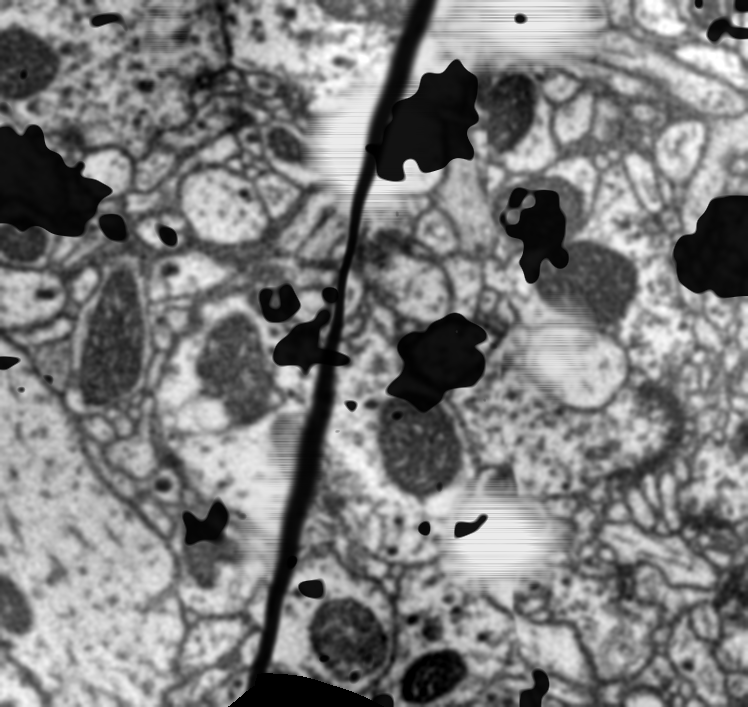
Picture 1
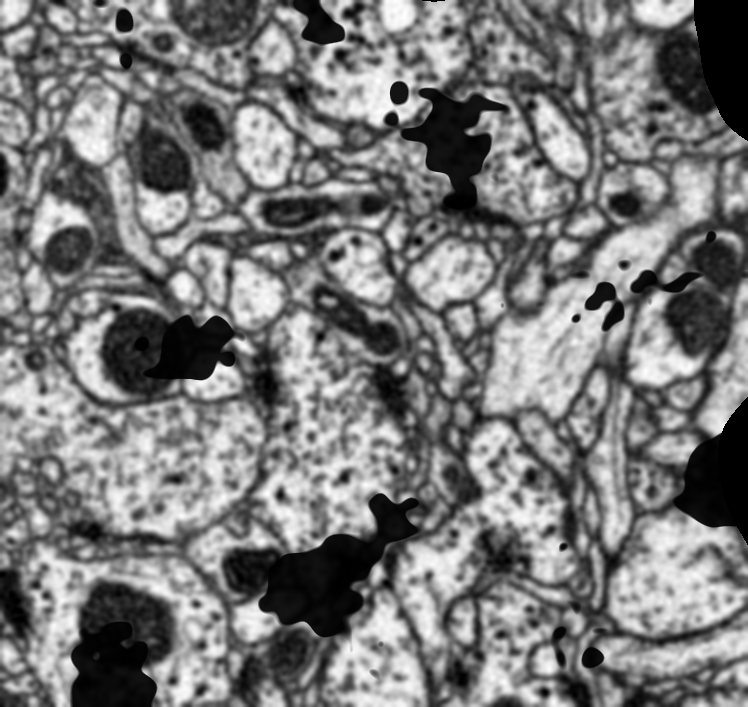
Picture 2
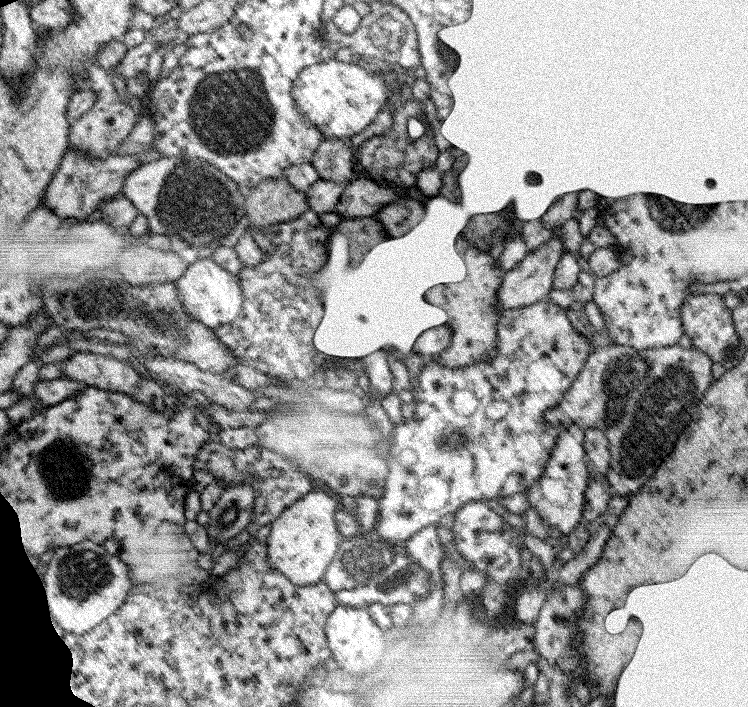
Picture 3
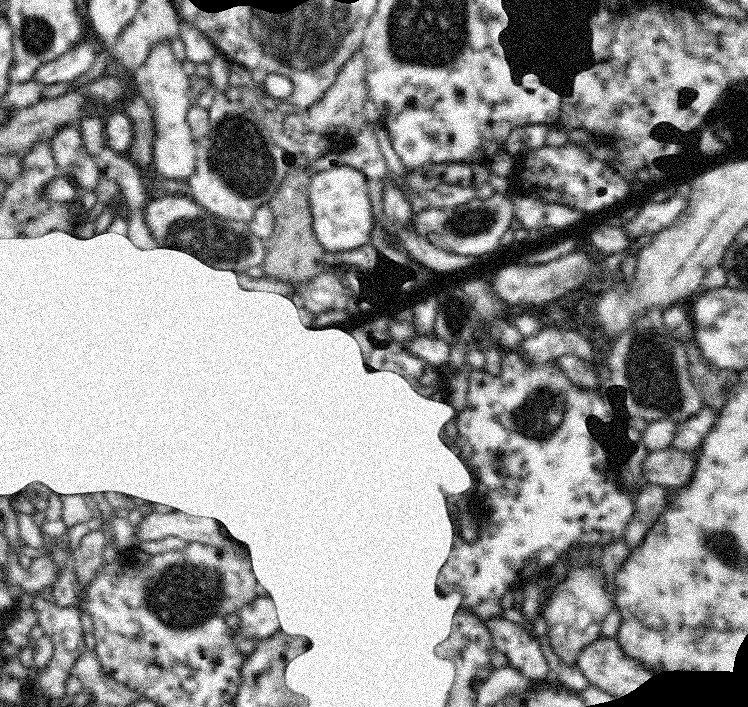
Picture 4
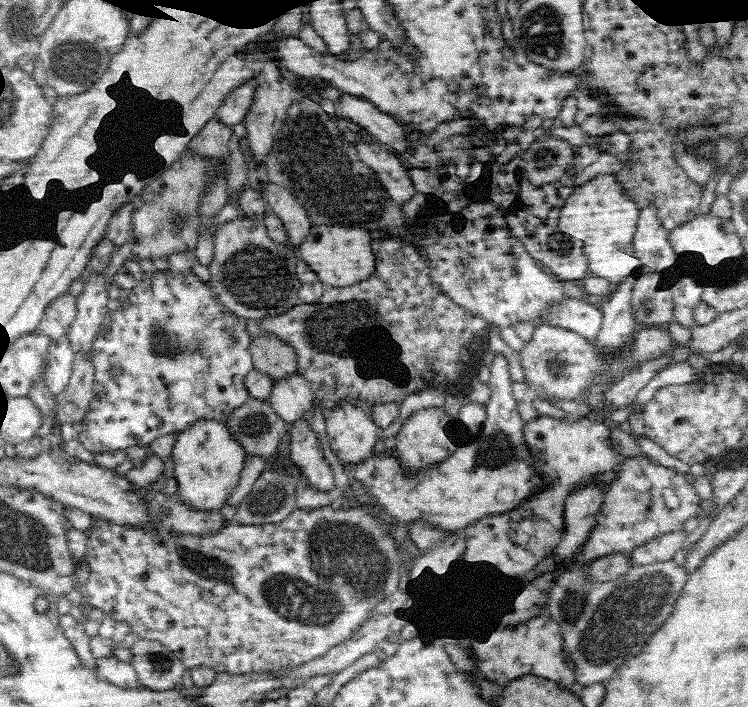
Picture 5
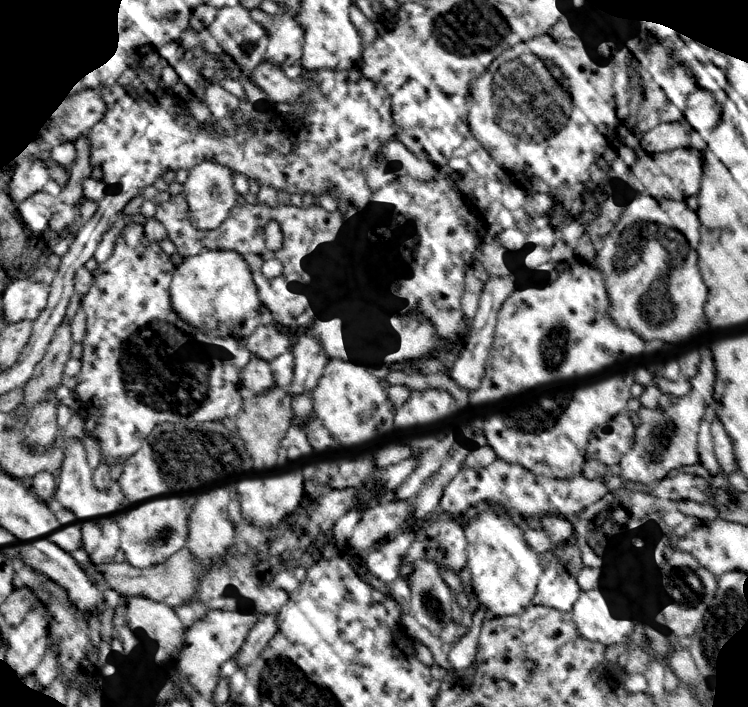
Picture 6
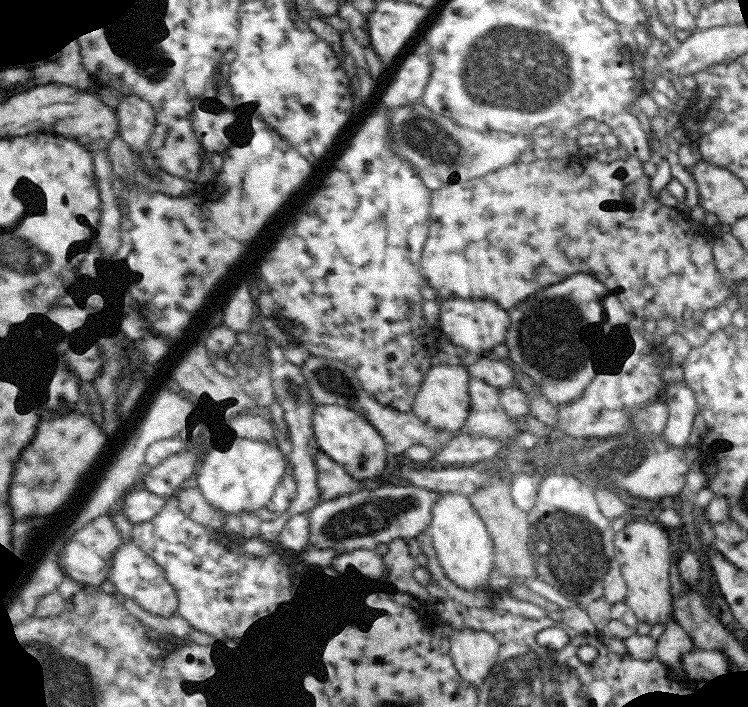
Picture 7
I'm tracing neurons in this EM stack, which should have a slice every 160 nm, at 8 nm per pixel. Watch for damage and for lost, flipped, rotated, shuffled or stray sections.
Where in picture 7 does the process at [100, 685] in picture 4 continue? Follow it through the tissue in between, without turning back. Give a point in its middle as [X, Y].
[622, 4]

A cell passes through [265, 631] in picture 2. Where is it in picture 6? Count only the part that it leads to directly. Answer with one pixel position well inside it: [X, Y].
[332, 40]

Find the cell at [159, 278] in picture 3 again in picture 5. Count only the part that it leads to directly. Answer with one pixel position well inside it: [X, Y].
[293, 211]

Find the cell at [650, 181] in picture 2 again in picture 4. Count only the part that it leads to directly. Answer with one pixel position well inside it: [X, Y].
[652, 219]

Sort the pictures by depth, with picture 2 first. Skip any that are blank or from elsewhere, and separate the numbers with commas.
2, 7, 4, 1, 6, 3, 5

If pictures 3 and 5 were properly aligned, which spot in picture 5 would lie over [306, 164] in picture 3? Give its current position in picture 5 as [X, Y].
[262, 387]

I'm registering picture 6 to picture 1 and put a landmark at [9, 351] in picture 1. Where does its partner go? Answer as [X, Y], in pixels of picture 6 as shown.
[747, 484]

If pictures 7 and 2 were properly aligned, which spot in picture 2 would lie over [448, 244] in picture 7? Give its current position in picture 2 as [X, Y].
[228, 459]

